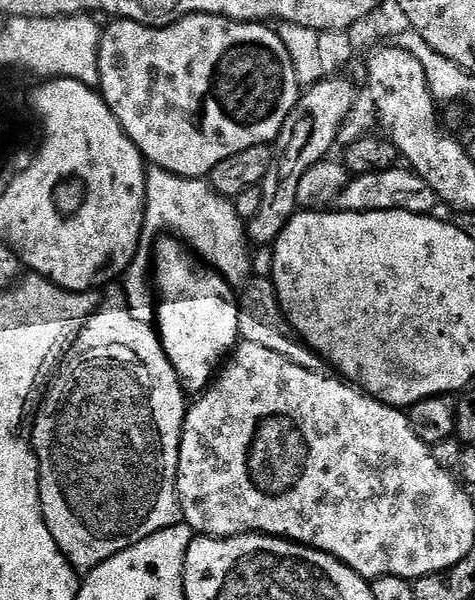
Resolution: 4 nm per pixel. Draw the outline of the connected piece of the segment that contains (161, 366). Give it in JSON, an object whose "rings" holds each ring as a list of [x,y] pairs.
{"rings":[[[113,304],[110,308],[101,306],[85,321],[85,327],[78,331],[76,339],[67,352],[67,365],[73,373],[69,376],[69,389],[61,392],[57,384],[49,388],[49,397],[45,405],[37,412],[37,425],[31,428],[31,444],[41,444],[45,452],[53,448],[53,456],[45,460],[45,479],[41,481],[41,509],[47,526],[55,538],[62,554],[68,558],[74,569],[92,570],[106,564],[123,550],[134,548],[147,537],[154,536],[165,528],[174,526],[180,521],[180,500],[177,494],[178,464],[181,461],[182,430],[187,411],[187,394],[183,389],[177,371],[169,357],[165,356],[165,347],[161,344],[160,335],[152,323],[144,324],[142,317],[128,307]]]}

